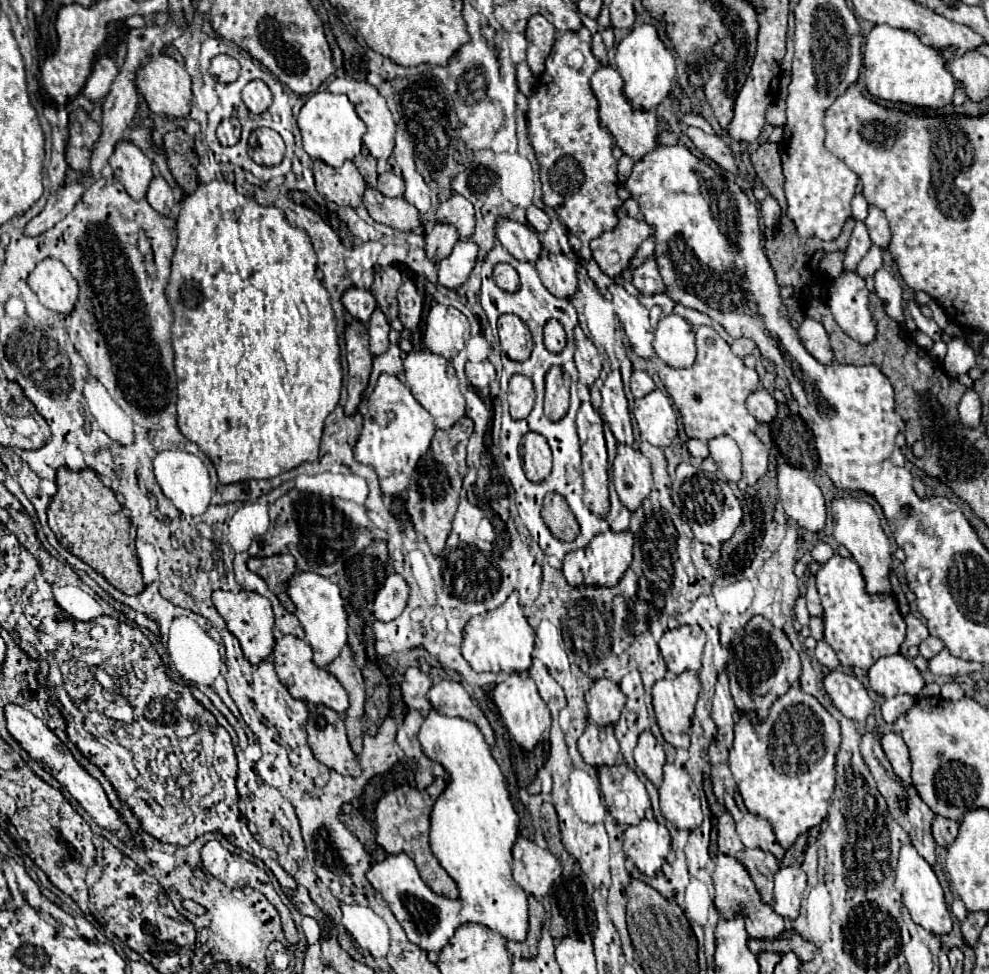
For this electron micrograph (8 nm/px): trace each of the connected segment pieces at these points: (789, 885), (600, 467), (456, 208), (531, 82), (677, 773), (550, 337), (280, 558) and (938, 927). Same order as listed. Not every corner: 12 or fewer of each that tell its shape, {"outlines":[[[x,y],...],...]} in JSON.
{"outlines":[[[799,865],[775,873],[773,911],[785,921],[799,915],[807,875]],[[589,401],[577,411],[583,501],[609,513],[603,419]],[[453,195],[437,207],[423,227],[449,223],[471,237],[475,211],[465,197]],[[525,61],[517,65],[519,91],[531,97],[535,77]],[[665,763],[661,813],[677,829],[703,821],[685,767]],[[557,319],[547,321],[545,347],[559,353],[565,347],[565,329]],[[291,555],[251,557],[249,571],[257,573],[295,613],[287,595],[295,561]],[[907,843],[897,881],[911,919],[933,935],[953,919],[931,865]]]}

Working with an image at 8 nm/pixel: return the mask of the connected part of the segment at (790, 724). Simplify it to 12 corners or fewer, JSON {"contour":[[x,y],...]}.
{"contour":[[793,685],[729,767],[783,849],[827,815],[839,725]]}

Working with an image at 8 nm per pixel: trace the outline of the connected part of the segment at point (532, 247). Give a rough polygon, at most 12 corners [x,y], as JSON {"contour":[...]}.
{"contour":[[509,217],[495,223],[497,239],[519,261],[537,261],[537,231]]}

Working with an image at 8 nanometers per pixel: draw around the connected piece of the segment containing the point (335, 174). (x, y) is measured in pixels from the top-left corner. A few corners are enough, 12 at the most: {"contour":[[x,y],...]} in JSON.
{"contour":[[353,161],[333,169],[313,167],[319,195],[347,207],[359,207],[365,181]]}

